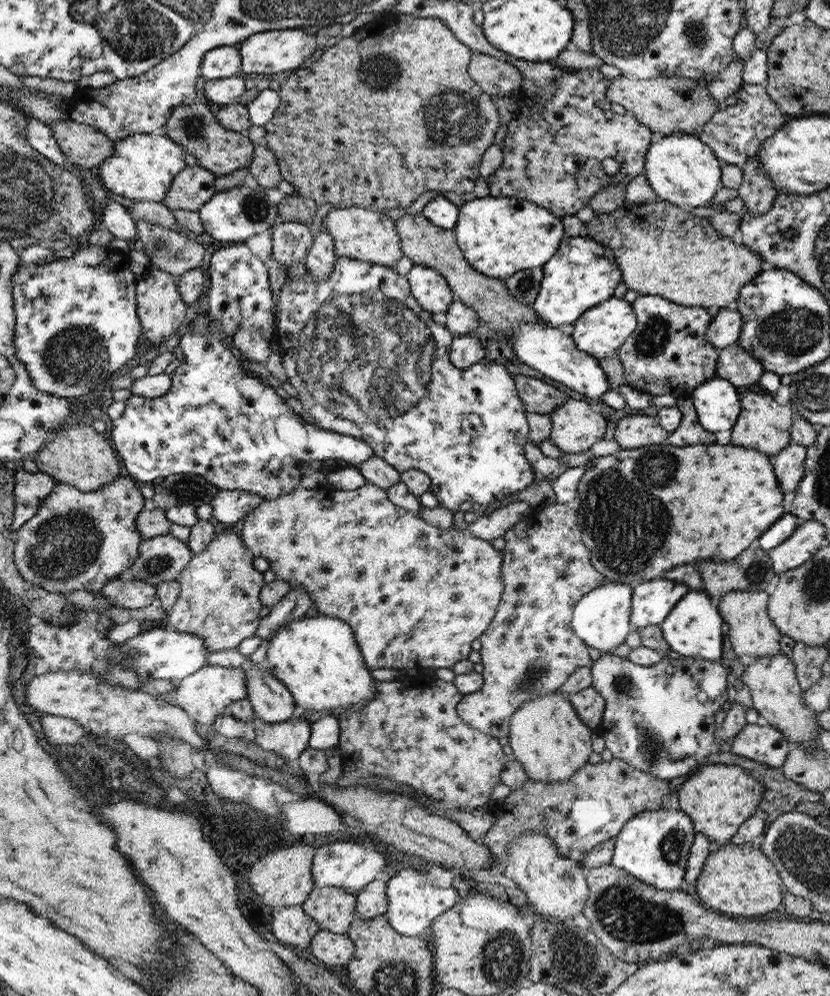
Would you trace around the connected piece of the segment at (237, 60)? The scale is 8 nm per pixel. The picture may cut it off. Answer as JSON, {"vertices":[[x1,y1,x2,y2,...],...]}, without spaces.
{"vertices":[[237,46,213,49,202,60,200,75,207,81,230,78,241,72,243,58]]}

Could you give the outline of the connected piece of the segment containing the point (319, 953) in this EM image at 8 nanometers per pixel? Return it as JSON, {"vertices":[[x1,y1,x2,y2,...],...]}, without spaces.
{"vertices":[[319,930,309,947,312,954,326,966,337,967,346,966,356,950,356,945,346,933,334,934,328,930]]}

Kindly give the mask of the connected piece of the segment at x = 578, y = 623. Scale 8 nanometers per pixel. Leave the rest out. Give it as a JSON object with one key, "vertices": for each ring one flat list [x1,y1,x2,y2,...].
{"vertices":[[607,581,602,586,585,594,573,612,573,632,601,654,610,653,620,646,630,632,630,614,632,614,633,590,630,584]]}

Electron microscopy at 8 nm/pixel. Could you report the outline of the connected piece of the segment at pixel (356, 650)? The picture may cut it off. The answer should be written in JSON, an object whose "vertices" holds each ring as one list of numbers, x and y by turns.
{"vertices":[[320,614,312,618,304,615,300,619,286,622,272,640,267,641,267,647,265,664,286,686,299,711,324,710,326,715,337,715,349,708,360,708,376,697,375,679,370,675,369,665,366,664,361,648,357,645,356,634,346,621]]}

